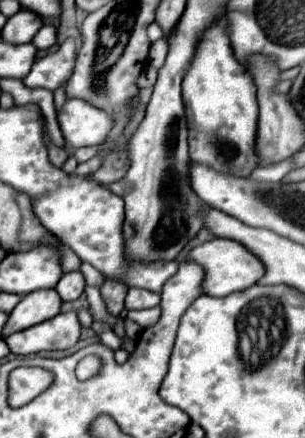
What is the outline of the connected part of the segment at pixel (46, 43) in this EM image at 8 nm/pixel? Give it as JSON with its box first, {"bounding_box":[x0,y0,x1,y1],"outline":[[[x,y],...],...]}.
{"bounding_box":[33,25,57,49],"outline":[[[43,25],[43,27],[39,29],[39,33],[33,37],[33,43],[35,43],[35,47],[39,47],[39,49],[49,49],[49,47],[53,47],[53,45],[57,43],[57,29],[55,29],[53,25]]]}

